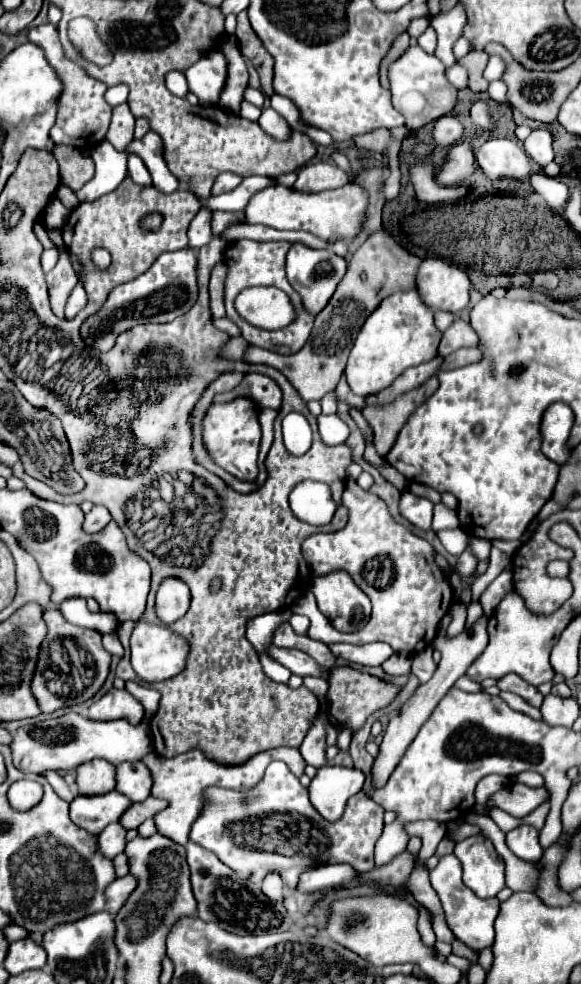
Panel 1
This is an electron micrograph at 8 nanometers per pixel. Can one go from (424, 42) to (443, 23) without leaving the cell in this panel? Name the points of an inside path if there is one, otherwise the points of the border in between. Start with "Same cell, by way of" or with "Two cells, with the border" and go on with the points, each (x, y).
Two cells, with the border (431, 25), (436, 31), (436, 34), (438, 35), (438, 46), (436, 48), (436, 52), (434, 52), (434, 55)

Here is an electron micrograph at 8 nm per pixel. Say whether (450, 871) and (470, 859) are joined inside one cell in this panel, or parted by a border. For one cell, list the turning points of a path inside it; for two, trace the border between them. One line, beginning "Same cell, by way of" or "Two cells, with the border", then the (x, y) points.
Two cells, with the border (454, 853), (460, 861), (463, 870), (464, 884), (478, 898), (488, 899), (496, 897)

